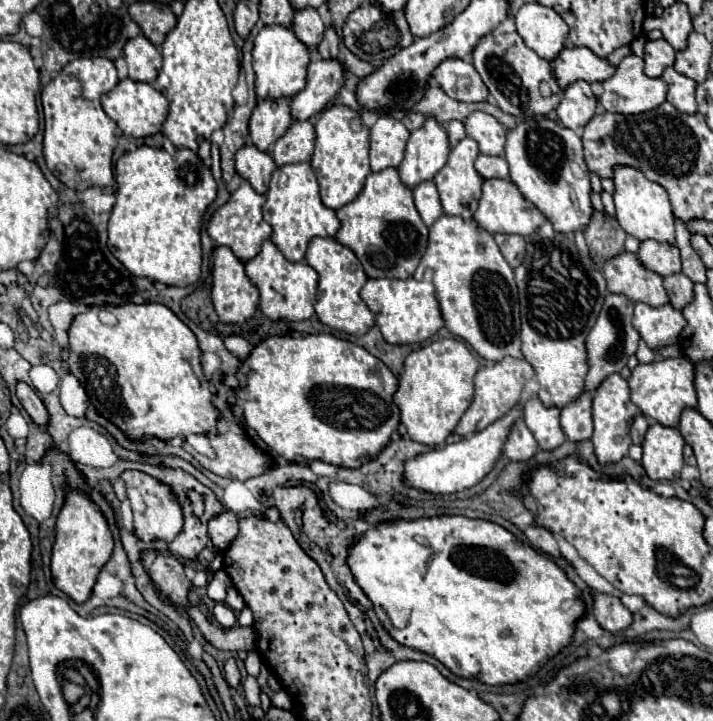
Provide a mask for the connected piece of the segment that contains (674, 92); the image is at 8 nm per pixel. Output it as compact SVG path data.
M666 69L662 75L662 81L668 83L668 101L686 115L694 115L696 113L696 99L694 99L694 91L696 91L696 81L680 75L674 69Z

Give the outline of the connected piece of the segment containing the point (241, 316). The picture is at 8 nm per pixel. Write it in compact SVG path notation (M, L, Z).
M218 247L214 255L214 269L212 269L212 291L210 299L214 305L214 311L222 323L244 323L248 321L256 307L258 307L258 289L250 283L244 271L244 263L228 249L228 247Z

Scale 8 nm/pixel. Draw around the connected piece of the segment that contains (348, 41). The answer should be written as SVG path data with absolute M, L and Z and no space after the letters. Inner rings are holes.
M368 3L368 5L362 5L362 7L354 9L346 17L346 21L342 25L342 39L344 39L346 49L350 49L358 59L378 67L384 59L388 59L388 57L396 55L400 49L408 47L414 41L414 35L410 33L406 17L404 17L402 11L384 13L382 9Z

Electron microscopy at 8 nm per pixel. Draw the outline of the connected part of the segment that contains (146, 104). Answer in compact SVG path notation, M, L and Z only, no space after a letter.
M122 79L112 91L102 95L102 107L106 115L116 121L122 133L130 137L148 137L158 133L168 115L168 99L148 83L140 83L132 79Z

